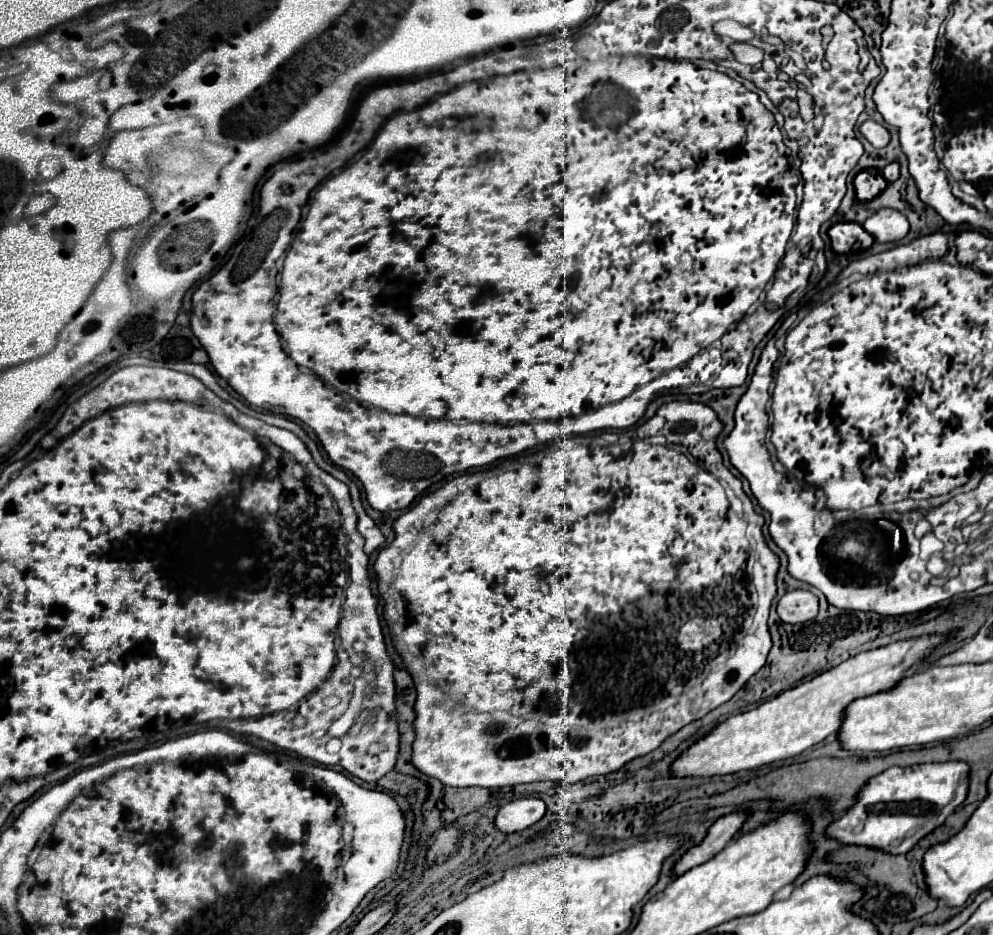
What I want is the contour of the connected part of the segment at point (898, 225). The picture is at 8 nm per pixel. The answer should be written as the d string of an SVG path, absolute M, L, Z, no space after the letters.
M882 207L864 221L864 229L870 235L874 235L876 241L886 243L886 241L900 241L910 227L908 227L908 219L900 211Z

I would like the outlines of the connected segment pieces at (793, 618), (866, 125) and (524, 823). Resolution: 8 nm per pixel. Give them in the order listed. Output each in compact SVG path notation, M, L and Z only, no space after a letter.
M790 591L786 593L776 607L776 613L782 623L806 623L818 615L818 597L810 591Z
M872 119L864 121L864 123L860 125L860 131L862 131L862 135L864 135L874 147L886 147L886 145L890 143L890 131L888 131L884 125L880 125L880 123L872 121Z
M524 797L524 799L516 799L506 803L504 807L500 807L494 825L498 831L502 833L516 833L516 831L524 831L530 825L534 825L536 821L540 821L544 817L544 801L536 799L536 797Z

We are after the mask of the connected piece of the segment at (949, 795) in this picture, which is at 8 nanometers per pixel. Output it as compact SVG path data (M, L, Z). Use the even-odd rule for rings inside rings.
M944 761L944 763L922 763L912 767L892 767L878 777L870 779L870 783L860 791L856 805L852 805L844 819L838 819L828 827L828 835L846 845L868 845L876 849L884 849L888 853L908 853L922 837L940 827L958 805L968 795L968 775L970 767L964 761Z

